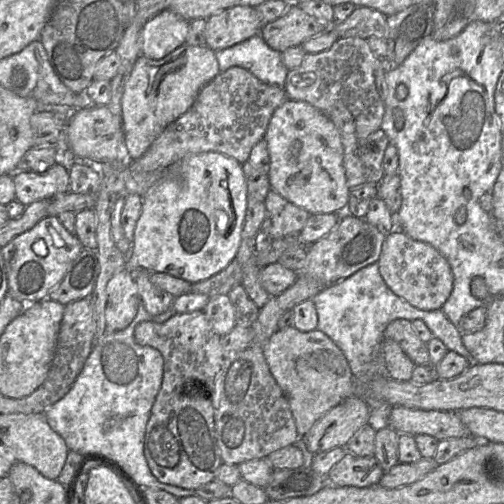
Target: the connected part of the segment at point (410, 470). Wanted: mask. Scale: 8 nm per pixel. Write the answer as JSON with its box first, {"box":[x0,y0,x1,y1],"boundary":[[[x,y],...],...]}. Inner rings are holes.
{"box":[379,458,438,489],"boundary":[[[421,458],[415,463],[398,463],[388,472],[384,473],[379,481],[379,485],[387,489],[396,489],[407,486],[422,479],[433,471],[438,464],[435,460]]]}

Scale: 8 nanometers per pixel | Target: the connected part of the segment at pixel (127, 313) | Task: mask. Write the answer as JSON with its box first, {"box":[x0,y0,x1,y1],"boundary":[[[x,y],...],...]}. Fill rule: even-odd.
{"box":[106,267,141,331],"boundary":[[[124,267],[107,284],[106,331],[126,328],[135,318],[141,298],[134,275]]]}

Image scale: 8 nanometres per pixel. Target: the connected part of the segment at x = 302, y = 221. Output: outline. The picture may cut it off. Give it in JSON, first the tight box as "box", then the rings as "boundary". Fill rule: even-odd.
{"box":[265,189,310,240],"boundary":[[[271,189],[265,199],[266,217],[271,220],[271,236],[279,240],[298,235],[304,228],[310,213],[289,202]]]}

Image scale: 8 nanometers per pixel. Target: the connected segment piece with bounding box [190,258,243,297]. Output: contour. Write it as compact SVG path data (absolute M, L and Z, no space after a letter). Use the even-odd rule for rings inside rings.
M235 258L222 271L207 280L193 283L191 291L193 293L205 294L209 297L216 295L228 295L232 288L241 284L242 267Z

